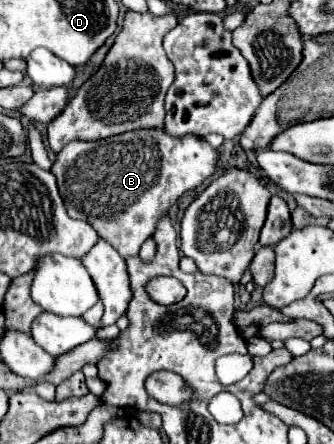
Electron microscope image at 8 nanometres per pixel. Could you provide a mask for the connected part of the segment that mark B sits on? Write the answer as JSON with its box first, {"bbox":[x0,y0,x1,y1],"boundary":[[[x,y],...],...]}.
{"bbox":[52,130,220,258],"boundary":[[[138,130],[96,142],[70,142],[56,154],[52,174],[58,180],[68,216],[86,220],[126,258],[138,254],[144,240],[154,234],[156,218],[184,192],[208,180],[218,162],[220,152],[204,138],[172,138],[164,130]]]}

